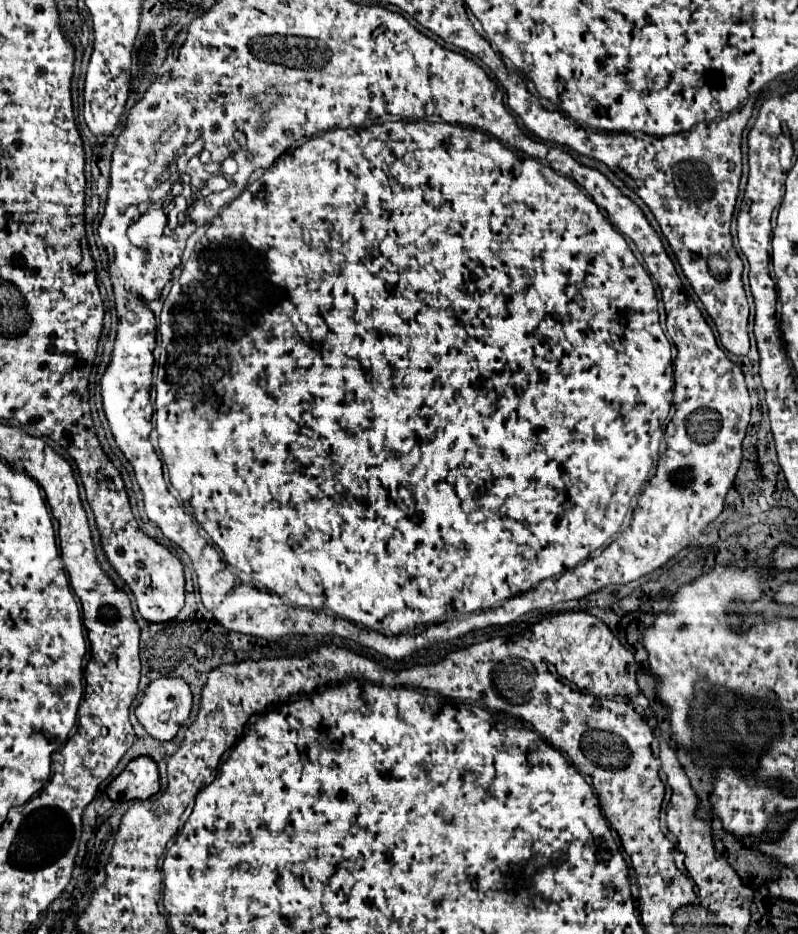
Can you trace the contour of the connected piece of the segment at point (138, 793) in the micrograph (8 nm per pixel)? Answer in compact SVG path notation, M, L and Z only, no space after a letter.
M136 757L128 767L106 787L106 793L112 801L130 801L130 799L148 799L160 791L158 765L152 757Z

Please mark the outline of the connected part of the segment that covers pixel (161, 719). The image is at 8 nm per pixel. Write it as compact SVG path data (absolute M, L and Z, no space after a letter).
M162 677L162 679L152 681L146 687L146 695L144 695L142 703L136 707L136 717L142 723L142 727L148 731L150 737L154 737L158 741L168 741L168 739L172 739L178 733L182 723L188 721L190 711L192 711L192 691L190 691L190 685L184 679Z

